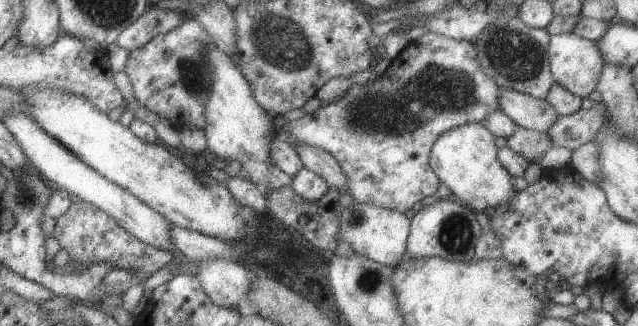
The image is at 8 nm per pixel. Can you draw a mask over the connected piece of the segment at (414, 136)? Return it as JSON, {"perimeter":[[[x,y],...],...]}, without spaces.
{"perimeter":[[[428,31],[420,38],[411,40],[404,49],[399,51],[397,57],[391,60],[386,71],[376,81],[363,86],[353,84],[342,99],[337,100],[335,103],[318,105],[313,113],[307,113],[303,118],[291,121],[289,125],[285,125],[284,134],[279,137],[289,140],[291,144],[293,141],[299,141],[311,146],[321,147],[323,150],[330,152],[350,180],[349,187],[345,188],[344,191],[347,191],[358,203],[369,203],[405,214],[407,210],[412,208],[413,204],[417,204],[425,196],[433,196],[438,192],[438,186],[441,184],[440,178],[429,164],[431,147],[435,144],[435,141],[444,132],[449,132],[464,124],[482,123],[490,113],[500,108],[499,97],[502,90],[495,80],[484,73],[477,58],[474,45],[473,41],[457,40]]]}

